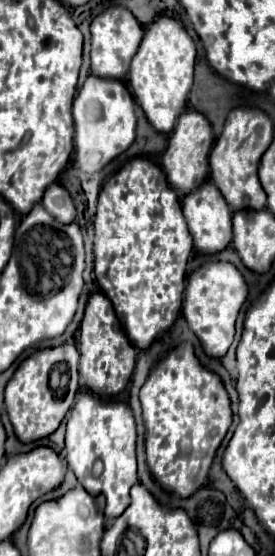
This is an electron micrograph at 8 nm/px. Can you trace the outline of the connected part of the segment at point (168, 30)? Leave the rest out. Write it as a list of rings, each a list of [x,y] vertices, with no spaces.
[[[159,16],[149,28],[145,28],[141,48],[131,62],[129,86],[149,124],[161,134],[171,134],[179,114],[187,108],[187,96],[193,84],[195,54],[193,38],[173,16]]]

